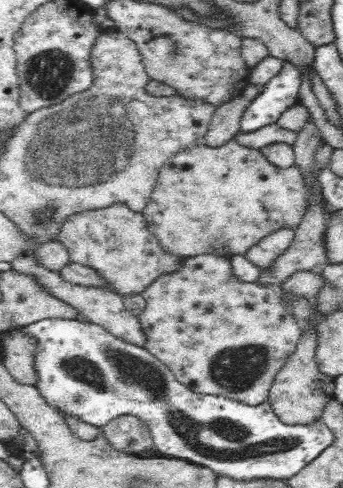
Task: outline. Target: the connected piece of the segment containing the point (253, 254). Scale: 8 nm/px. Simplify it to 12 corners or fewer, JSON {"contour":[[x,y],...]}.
{"contour":[[287,226],[260,238],[245,257],[261,271],[286,252],[295,231]]}

